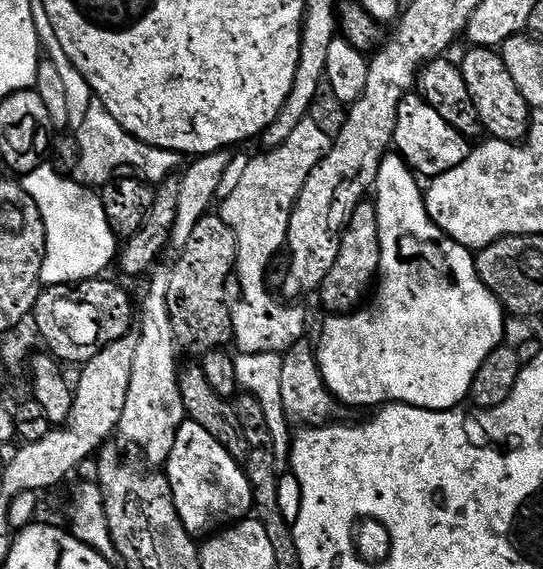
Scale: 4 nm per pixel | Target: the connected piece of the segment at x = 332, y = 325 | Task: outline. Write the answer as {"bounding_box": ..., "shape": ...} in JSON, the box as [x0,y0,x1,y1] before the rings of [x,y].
{"bounding_box":[315,151,506,409],"shape":[[[395,151],[384,154],[382,163],[378,167],[376,184],[374,186],[374,204],[378,215],[378,235],[380,236],[380,272],[378,274],[378,284],[374,289],[374,296],[371,298],[372,306],[361,307],[351,313],[341,313],[339,315],[325,316],[324,326],[320,329],[320,342],[316,341],[315,357],[317,367],[320,368],[321,378],[324,387],[336,399],[337,402],[345,405],[372,405],[371,407],[383,407],[389,403],[397,405],[413,405],[419,409],[454,409],[461,404],[460,401],[469,396],[472,391],[472,380],[474,375],[478,375],[478,367],[486,363],[486,355],[490,355],[496,349],[501,348],[504,337],[504,317],[506,310],[501,305],[499,299],[489,291],[486,283],[476,270],[476,259],[473,250],[459,245],[454,239],[450,239],[430,219],[424,203],[425,190],[422,188],[417,174],[408,168],[403,157]]]}

